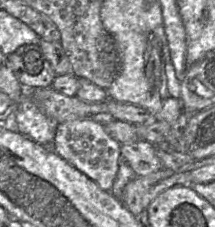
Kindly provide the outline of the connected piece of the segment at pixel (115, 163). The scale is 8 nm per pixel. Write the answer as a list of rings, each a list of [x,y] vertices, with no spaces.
[[[80,119],[63,122],[58,125],[52,146],[48,148],[95,181],[102,190],[111,191],[121,161],[121,144],[107,134],[103,124]]]

